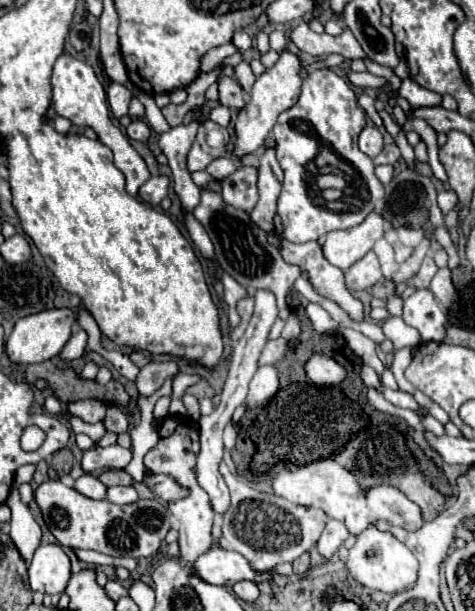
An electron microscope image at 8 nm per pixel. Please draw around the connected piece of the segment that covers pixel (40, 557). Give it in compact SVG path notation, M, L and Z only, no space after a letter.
M39 545L29 565L29 585L43 595L61 593L67 587L71 563L63 547Z

